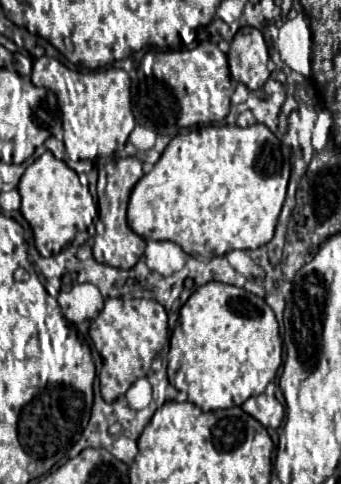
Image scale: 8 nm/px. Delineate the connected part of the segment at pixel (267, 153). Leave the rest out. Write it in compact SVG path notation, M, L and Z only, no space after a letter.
M253 124L247 128L237 125L204 125L177 134L159 162L133 188L127 220L135 234L145 240L167 240L181 246L189 256L223 256L229 250L255 250L273 238L275 224L285 200L289 182L289 162L281 154L279 138L265 126Z

